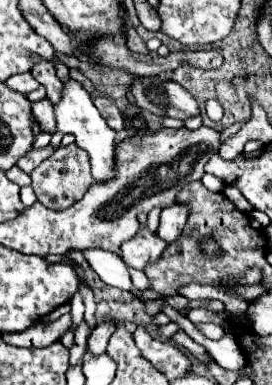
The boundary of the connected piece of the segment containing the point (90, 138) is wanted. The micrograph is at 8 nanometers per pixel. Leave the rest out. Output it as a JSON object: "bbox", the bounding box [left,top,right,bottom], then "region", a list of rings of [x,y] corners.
{"bbox":[50,77,115,181],"region":[[[73,77],[63,81],[61,99],[59,99],[59,103],[53,105],[53,109],[55,109],[57,129],[55,129],[50,145],[54,149],[59,148],[63,135],[73,133],[75,139],[77,139],[77,145],[81,149],[85,149],[89,153],[89,157],[91,157],[91,173],[93,173],[95,181],[111,179],[113,177],[113,155],[115,155],[115,131],[105,123],[105,119],[101,117],[101,113],[93,105],[93,99],[83,89],[83,85],[79,81],[75,81]]]}

